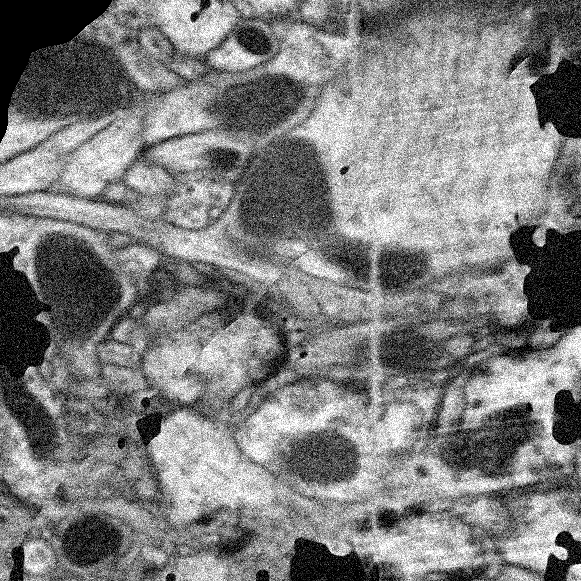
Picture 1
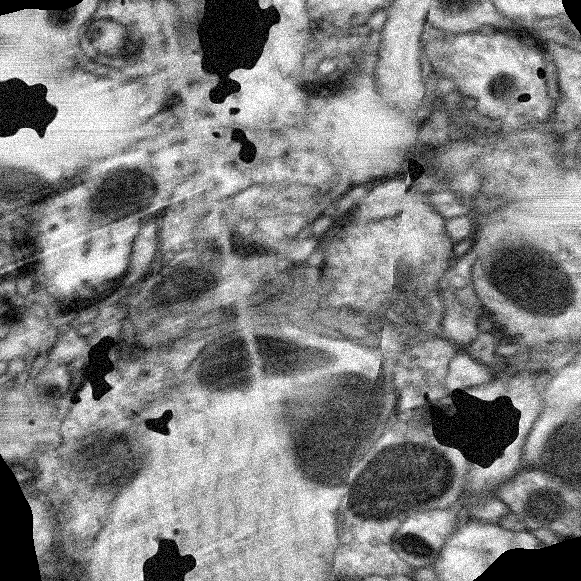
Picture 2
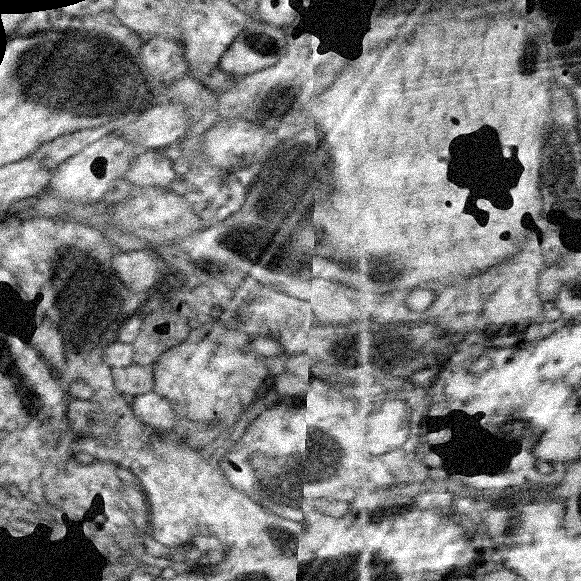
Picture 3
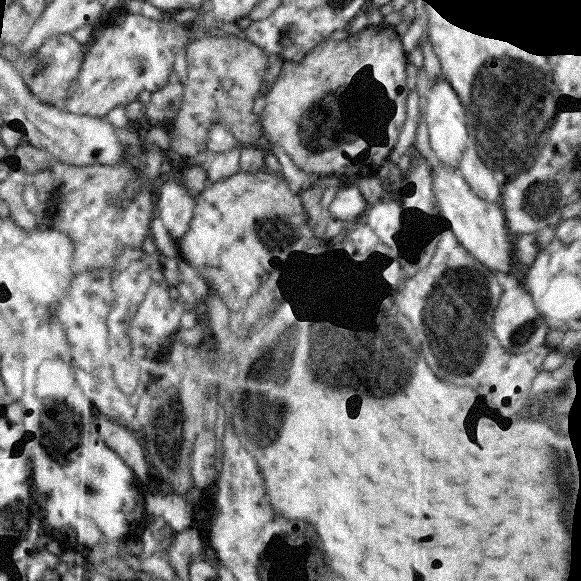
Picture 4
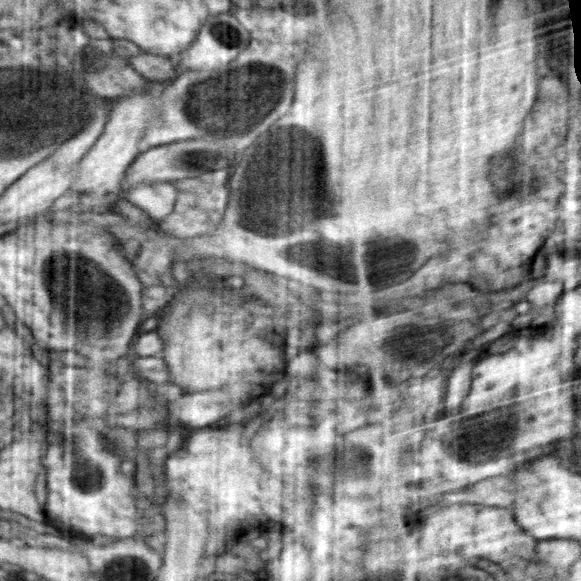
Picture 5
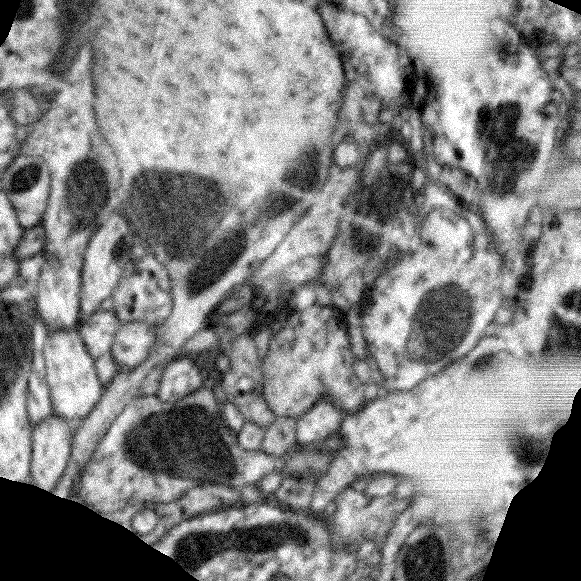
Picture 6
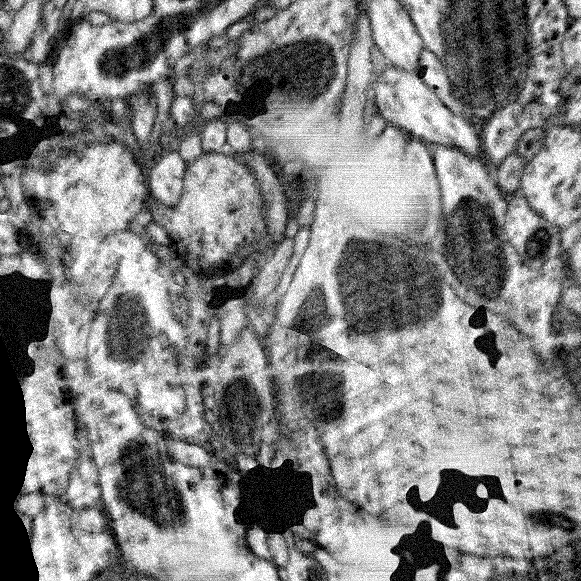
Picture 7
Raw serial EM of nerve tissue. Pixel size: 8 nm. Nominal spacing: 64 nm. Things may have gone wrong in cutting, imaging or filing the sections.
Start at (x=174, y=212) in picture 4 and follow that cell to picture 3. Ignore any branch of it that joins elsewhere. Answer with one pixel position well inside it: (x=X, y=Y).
(x=157, y=414)

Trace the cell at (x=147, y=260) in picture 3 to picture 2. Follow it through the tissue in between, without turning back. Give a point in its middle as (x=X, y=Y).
(x=460, y=327)

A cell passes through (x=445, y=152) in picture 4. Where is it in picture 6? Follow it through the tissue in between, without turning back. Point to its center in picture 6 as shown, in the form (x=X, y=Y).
(x=50, y=453)

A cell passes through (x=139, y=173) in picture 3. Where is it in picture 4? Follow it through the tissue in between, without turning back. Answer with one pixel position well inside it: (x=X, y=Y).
(x=384, y=218)

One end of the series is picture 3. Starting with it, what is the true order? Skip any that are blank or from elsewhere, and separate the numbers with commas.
3, 6, 1, 7, 5, 2, 4

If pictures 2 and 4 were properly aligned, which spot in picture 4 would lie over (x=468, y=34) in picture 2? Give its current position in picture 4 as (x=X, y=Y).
(x=81, y=70)

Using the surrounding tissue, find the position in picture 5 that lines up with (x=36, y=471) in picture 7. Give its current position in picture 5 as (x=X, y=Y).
(x=489, y=541)

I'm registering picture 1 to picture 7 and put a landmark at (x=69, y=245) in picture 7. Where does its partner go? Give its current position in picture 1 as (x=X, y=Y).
(x=236, y=510)

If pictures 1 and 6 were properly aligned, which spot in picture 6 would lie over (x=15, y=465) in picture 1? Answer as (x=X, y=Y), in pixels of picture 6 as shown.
(x=313, y=570)

